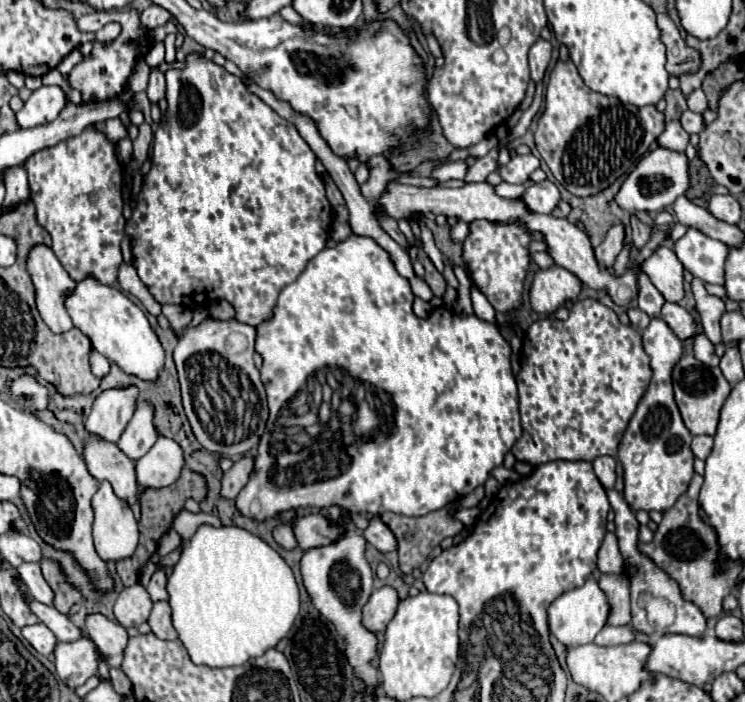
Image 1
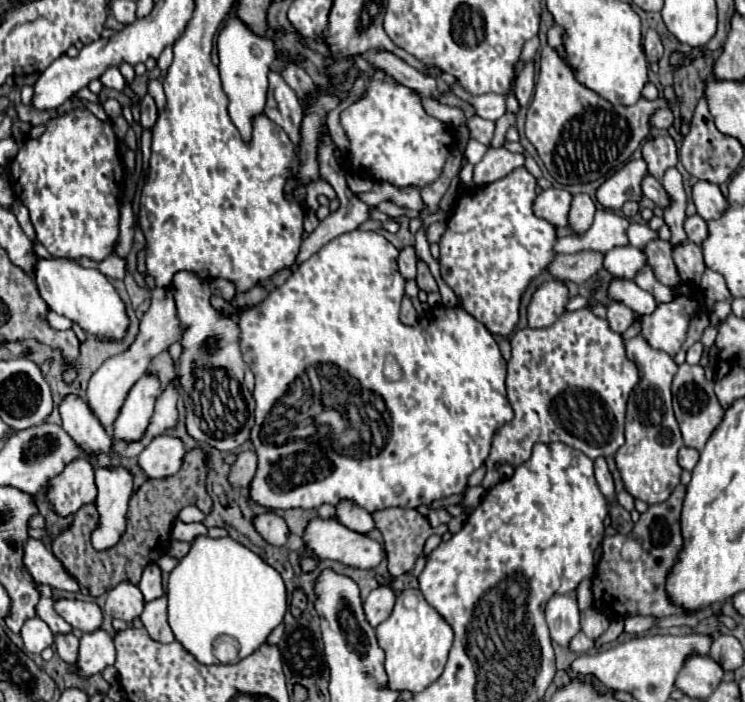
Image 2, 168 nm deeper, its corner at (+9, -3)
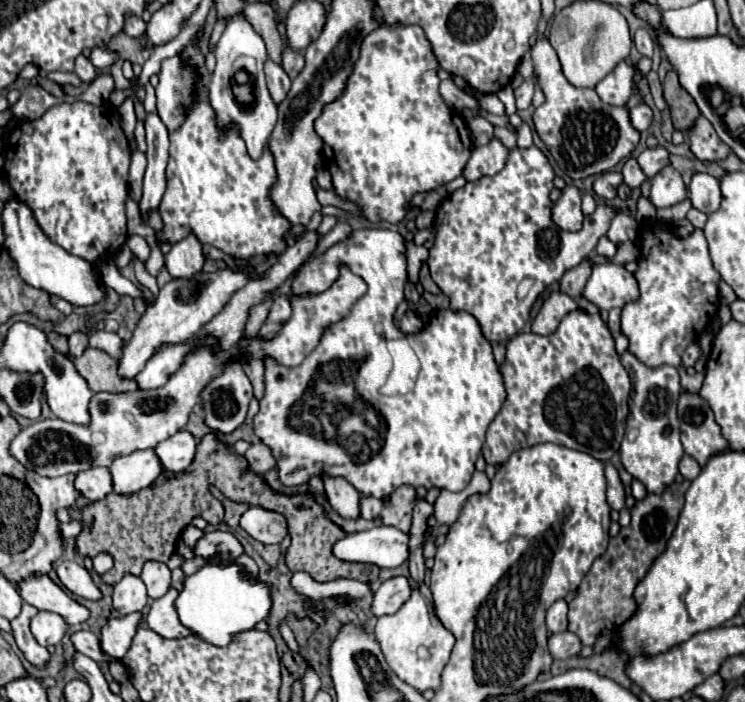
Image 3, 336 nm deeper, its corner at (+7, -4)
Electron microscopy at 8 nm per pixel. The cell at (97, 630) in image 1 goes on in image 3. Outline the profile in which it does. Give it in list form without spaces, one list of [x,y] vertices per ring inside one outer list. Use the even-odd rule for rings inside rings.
[[[30,574],[22,578],[16,586],[24,602],[36,606],[38,610],[56,612],[64,616],[68,624],[80,624],[88,620],[88,610],[72,600],[58,584],[54,584],[48,574]]]

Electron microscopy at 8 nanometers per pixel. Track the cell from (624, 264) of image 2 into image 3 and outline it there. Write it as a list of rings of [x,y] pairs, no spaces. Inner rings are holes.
[[[602,236],[602,238],[598,240],[596,252],[598,252],[598,254],[602,254],[602,256],[606,256],[606,258],[612,258],[612,256],[616,254],[616,244],[614,244],[614,242],[610,242],[606,236]]]

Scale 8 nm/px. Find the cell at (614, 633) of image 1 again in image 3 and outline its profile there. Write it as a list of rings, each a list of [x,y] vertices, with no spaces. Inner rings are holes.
[[[558,632],[558,634],[550,634],[548,636],[548,650],[552,654],[552,658],[570,658],[570,656],[578,656],[580,654],[580,640],[576,640],[576,636],[572,636],[572,632]]]

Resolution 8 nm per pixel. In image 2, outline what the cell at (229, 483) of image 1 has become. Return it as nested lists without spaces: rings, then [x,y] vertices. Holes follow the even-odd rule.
[[[242,451],[242,453],[238,453],[234,465],[230,467],[228,483],[232,487],[236,487],[236,489],[248,487],[250,479],[254,477],[254,471],[256,471],[256,455],[254,455],[254,451]]]

